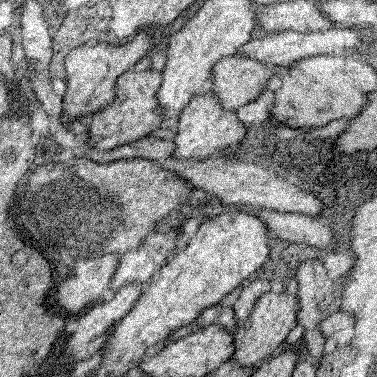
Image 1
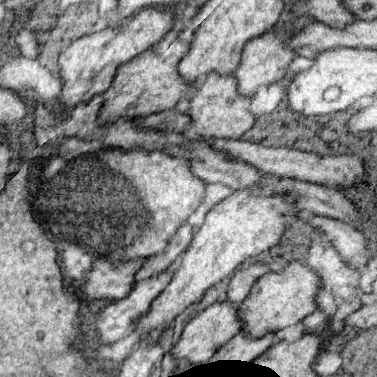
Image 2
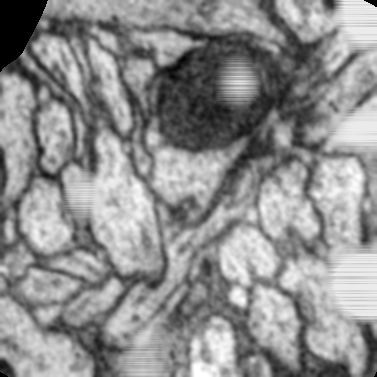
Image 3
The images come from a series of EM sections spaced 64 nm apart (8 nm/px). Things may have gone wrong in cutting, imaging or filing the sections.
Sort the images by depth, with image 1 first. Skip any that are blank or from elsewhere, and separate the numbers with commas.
1, 2, 3

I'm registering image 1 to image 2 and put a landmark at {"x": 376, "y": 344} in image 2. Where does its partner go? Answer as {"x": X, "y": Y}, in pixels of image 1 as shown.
{"x": 351, "y": 349}

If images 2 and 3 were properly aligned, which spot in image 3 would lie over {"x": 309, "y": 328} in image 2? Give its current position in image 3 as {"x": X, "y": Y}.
{"x": 2, "y": 212}

